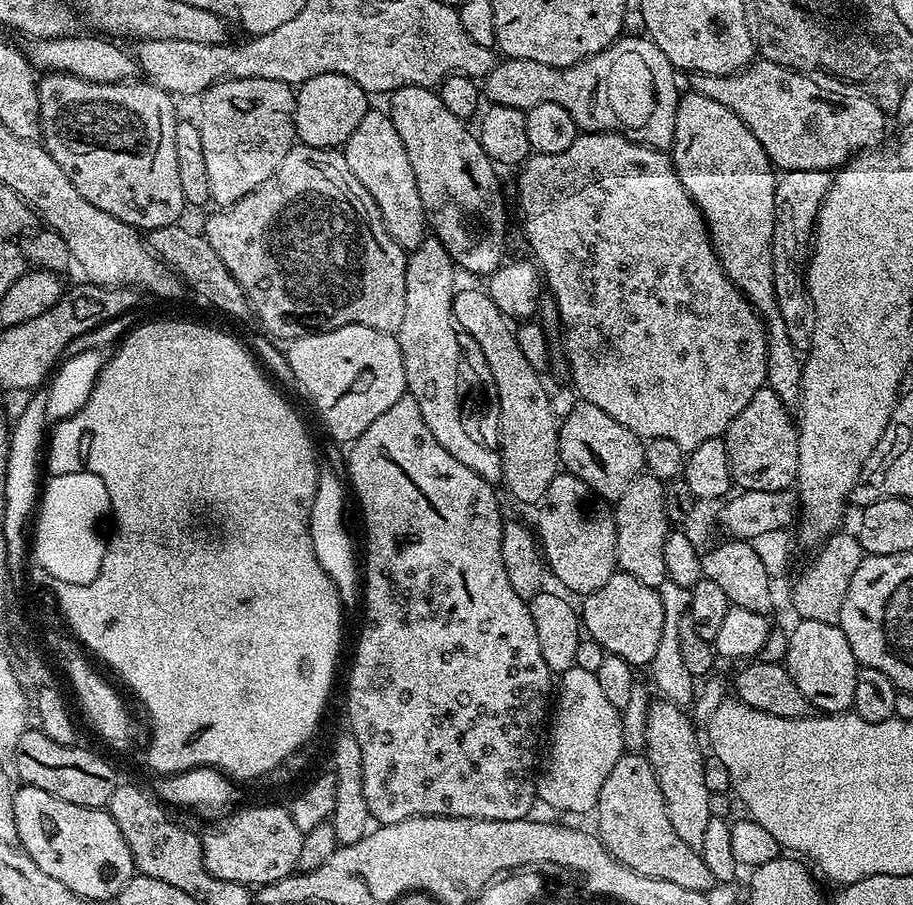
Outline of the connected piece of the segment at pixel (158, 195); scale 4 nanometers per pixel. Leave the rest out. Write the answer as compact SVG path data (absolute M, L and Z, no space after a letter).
M51 72L41 75L38 83L40 103L40 136L42 143L62 166L66 178L98 210L114 214L122 222L137 230L151 230L170 226L186 211L182 185L178 178L178 157L174 150L174 130L178 123L173 97L156 84L132 78L127 82L100 84L83 80L70 73Z

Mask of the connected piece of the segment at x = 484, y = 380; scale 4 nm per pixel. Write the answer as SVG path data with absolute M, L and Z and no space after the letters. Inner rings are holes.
M428 234L417 248L411 249L406 266L406 315L398 333L402 362L406 366L407 395L418 402L422 410L422 422L430 434L438 438L438 446L474 470L489 484L496 486L503 481L504 467L499 451L480 437L470 417L464 413L475 402L475 392L495 393L496 383L490 374L486 354L474 342L474 338L454 318L452 299L456 297L458 269L453 264L446 246Z

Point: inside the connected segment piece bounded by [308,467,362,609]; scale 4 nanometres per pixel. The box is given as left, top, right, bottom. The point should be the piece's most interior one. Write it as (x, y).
(329, 536)

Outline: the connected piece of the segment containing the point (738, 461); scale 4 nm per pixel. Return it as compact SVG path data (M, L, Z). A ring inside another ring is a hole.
M762 387L756 391L754 398L746 402L742 414L730 422L728 431L722 439L728 446L730 470L737 489L750 490L782 490L791 489L796 482L798 470L798 435L794 416L789 405L774 394L774 390Z

